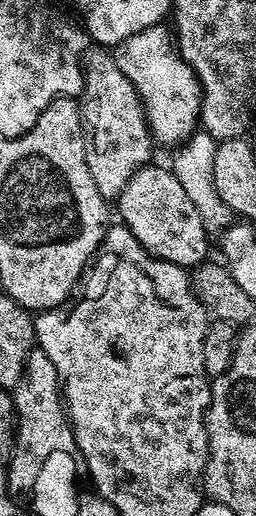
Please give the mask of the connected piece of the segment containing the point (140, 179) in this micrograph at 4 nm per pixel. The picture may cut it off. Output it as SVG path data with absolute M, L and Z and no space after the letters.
M150 163L139 171L135 171L135 175L129 180L127 187L115 199L115 209L116 212L117 209L121 212L120 220L129 228L131 235L135 235L135 239L139 239L139 243L145 250L167 263L175 263L189 271L210 256L210 234L205 228L203 219L199 219L199 211L195 211L195 203L191 203L191 195L187 195L187 191L183 191L183 186L179 183L179 179L175 179L172 168L165 166L164 169L161 165Z

